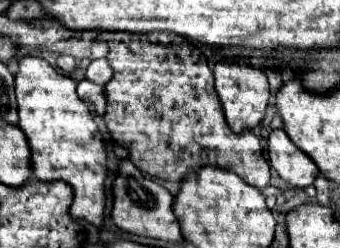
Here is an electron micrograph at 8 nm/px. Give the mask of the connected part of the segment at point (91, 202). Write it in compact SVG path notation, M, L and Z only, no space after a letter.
M36 57L20 59L20 71L16 75L16 97L18 97L18 127L26 133L30 149L32 149L32 171L40 181L66 181L74 189L74 203L70 207L70 215L74 219L84 219L94 227L102 227L104 221L104 181L108 177L108 161L106 161L106 147L102 137L94 137L98 133L98 125L92 119L88 105L76 93L76 81L66 75L56 73L56 69Z

